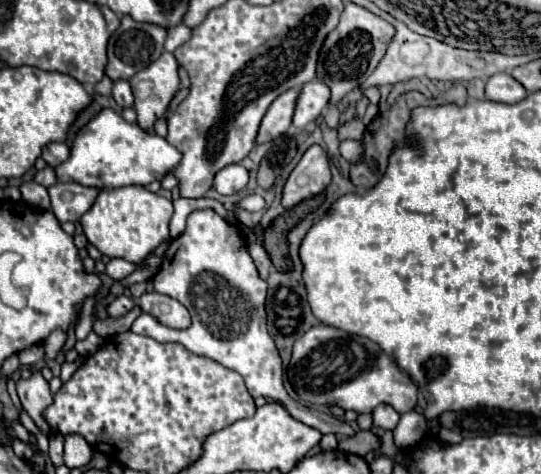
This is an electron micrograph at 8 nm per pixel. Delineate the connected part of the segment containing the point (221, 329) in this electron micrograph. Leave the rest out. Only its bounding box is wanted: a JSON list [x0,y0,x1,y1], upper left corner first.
[131,209,353,435]

